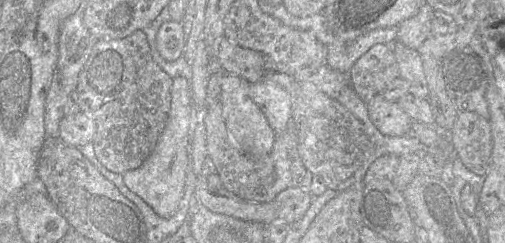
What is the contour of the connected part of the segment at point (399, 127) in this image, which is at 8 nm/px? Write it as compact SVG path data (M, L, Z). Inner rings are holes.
M378 94L367 107L371 121L382 134L394 137L409 133L413 120L397 101L389 101L383 94Z

